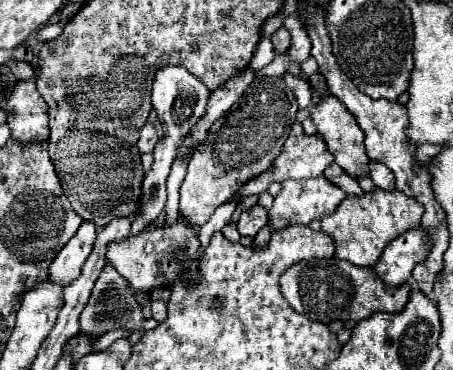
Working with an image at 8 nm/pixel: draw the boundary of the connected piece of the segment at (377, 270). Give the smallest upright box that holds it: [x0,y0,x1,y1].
[372,228,430,286]

